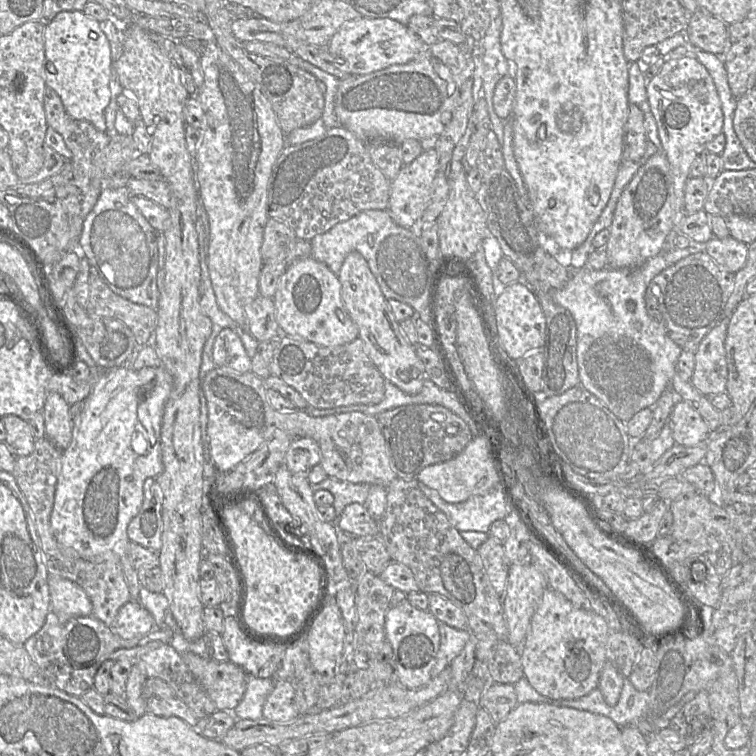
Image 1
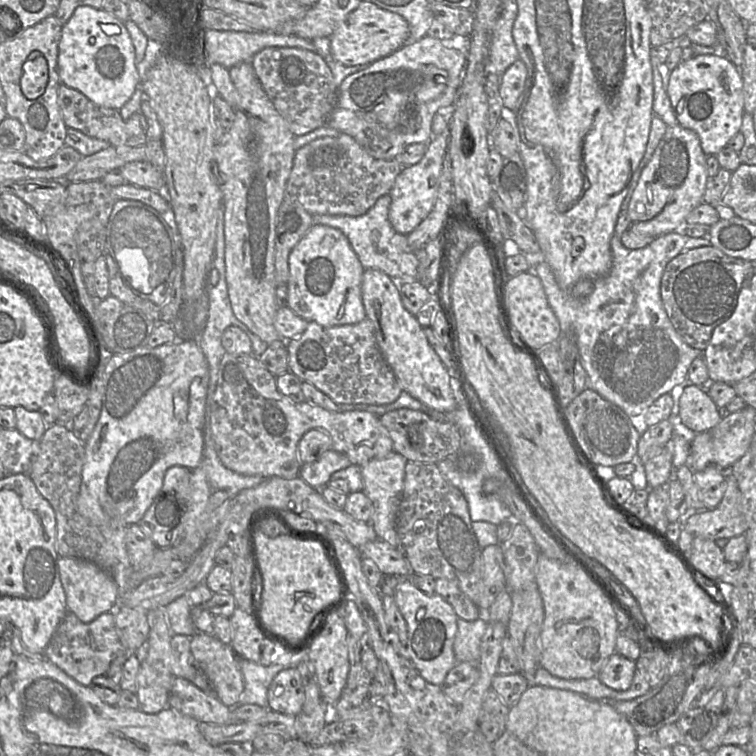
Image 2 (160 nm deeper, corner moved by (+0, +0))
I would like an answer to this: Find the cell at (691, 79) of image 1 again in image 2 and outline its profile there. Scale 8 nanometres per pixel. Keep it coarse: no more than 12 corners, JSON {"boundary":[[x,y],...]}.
{"boundary":[[697,54],[670,73],[676,122],[716,155],[743,121],[743,78]]}

